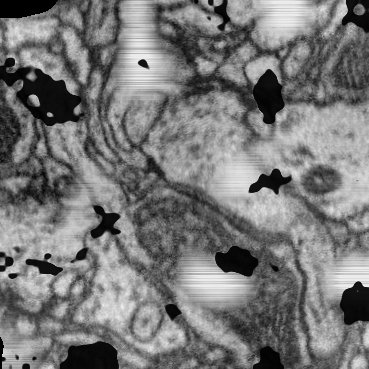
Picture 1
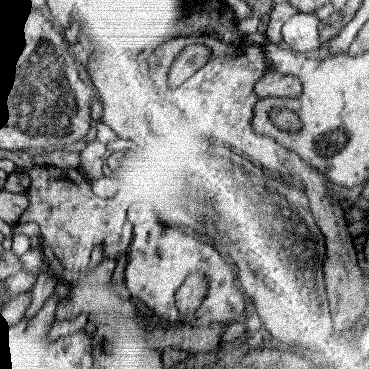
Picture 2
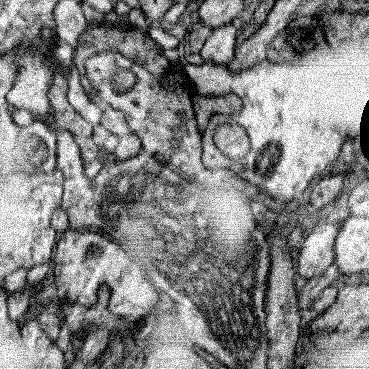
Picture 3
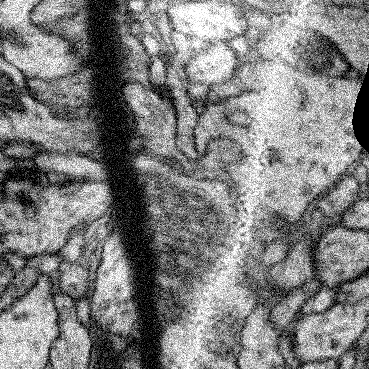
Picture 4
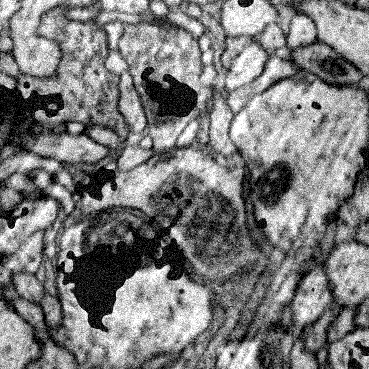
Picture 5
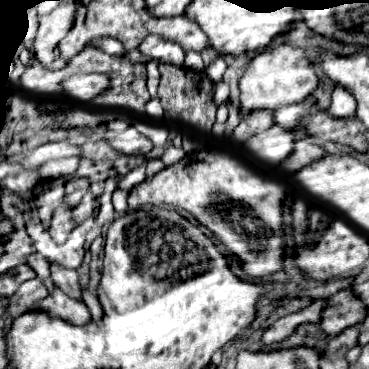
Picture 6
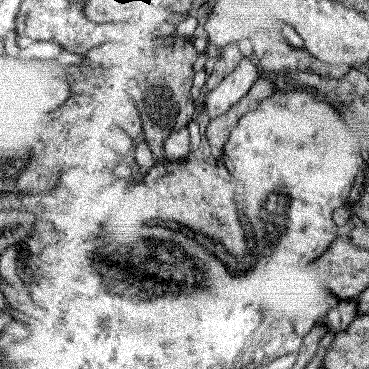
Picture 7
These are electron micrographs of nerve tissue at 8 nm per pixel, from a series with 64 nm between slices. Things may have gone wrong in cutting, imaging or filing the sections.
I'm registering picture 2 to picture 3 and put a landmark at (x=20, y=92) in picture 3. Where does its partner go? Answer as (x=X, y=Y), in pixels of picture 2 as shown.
(x=114, y=116)

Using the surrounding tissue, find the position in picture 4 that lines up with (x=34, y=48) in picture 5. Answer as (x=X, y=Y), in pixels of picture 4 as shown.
(x=24, y=40)

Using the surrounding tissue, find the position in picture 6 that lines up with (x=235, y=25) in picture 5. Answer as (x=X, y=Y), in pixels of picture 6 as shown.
(x=264, y=90)

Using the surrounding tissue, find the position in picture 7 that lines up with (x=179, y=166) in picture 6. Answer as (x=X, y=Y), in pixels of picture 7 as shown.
(x=148, y=179)

